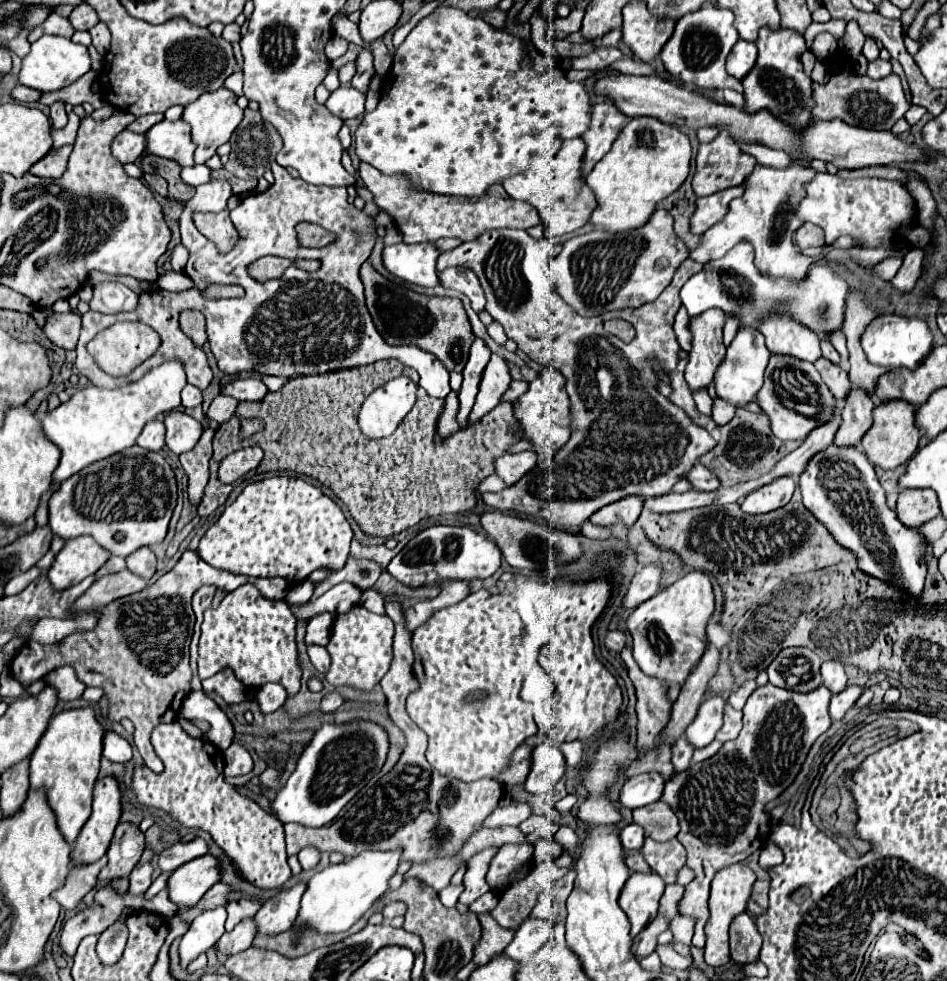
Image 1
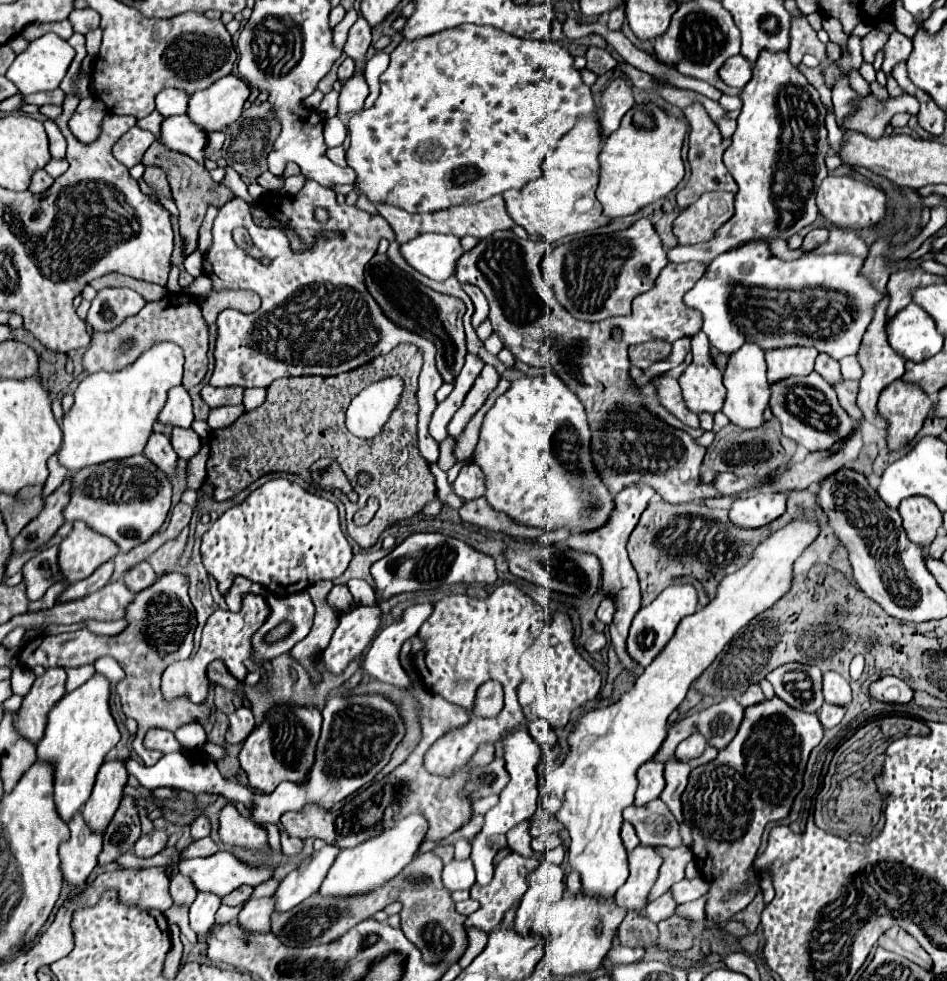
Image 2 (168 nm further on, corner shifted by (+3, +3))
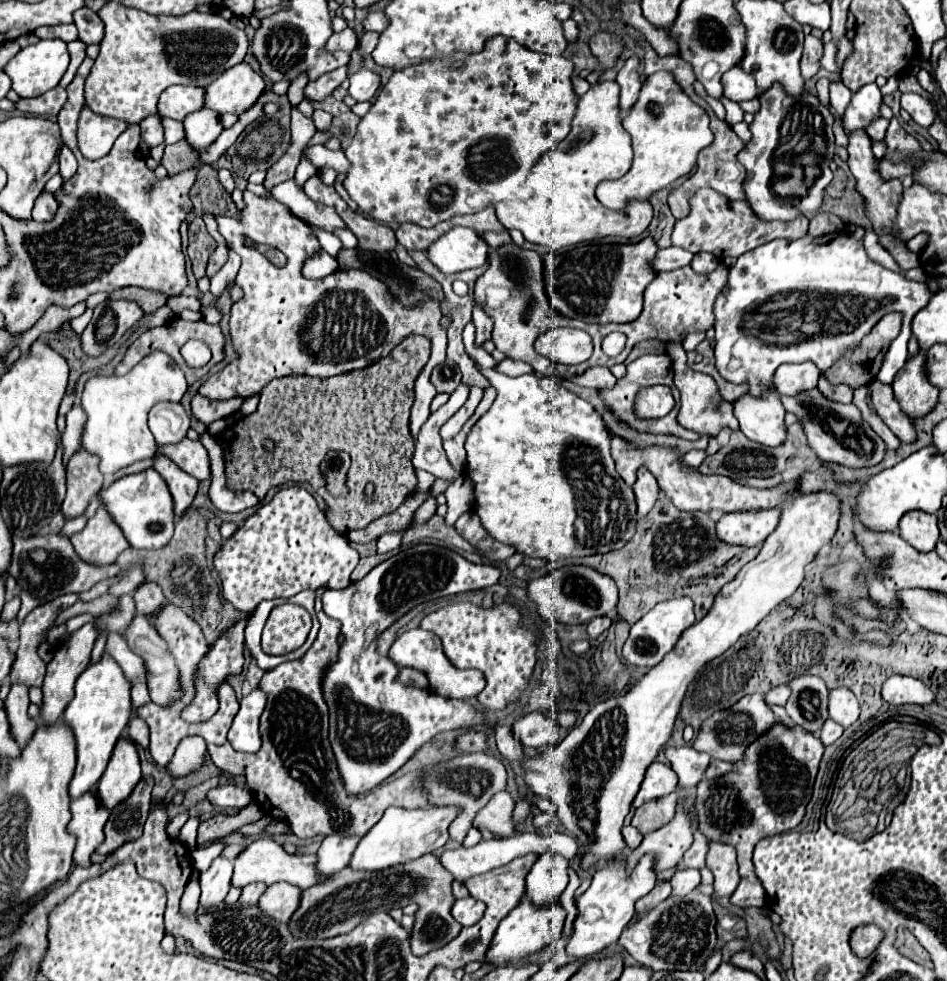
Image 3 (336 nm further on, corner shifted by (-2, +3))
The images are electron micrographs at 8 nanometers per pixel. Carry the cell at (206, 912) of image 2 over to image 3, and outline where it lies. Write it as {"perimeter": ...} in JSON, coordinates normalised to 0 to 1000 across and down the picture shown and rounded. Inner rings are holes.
{"perimeter":[[[230,873],[222,881],[222,885],[211,891],[211,903],[213,903],[211,926],[215,928],[232,926],[243,907],[243,897],[245,897],[245,879],[239,877],[237,873]]]}

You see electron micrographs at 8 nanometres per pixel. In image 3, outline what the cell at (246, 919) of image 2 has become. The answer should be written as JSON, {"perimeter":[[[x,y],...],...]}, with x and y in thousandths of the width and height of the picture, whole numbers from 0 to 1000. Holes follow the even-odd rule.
{"perimeter":[[[294,899],[283,903],[283,907],[275,915],[275,926],[283,934],[289,934],[294,940],[304,940],[306,934],[315,926],[319,907],[315,903],[308,903],[304,899]]]}

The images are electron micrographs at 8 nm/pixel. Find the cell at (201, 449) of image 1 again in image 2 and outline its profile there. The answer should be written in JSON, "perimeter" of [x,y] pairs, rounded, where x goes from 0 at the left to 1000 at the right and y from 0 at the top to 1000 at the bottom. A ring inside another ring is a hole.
{"perimeter":[[[214,451],[212,453],[212,459],[202,467],[197,469],[197,497],[200,499],[210,499],[219,481],[216,481],[216,473],[219,473],[219,467],[221,467],[221,453]]]}

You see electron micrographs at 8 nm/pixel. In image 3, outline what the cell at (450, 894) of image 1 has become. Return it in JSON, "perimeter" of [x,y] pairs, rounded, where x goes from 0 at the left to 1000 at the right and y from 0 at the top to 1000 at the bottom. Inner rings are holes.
{"perimeter":[[[587,848],[587,850],[583,850],[583,852],[547,850],[547,852],[532,854],[532,856],[509,856],[507,860],[503,860],[503,862],[498,862],[498,864],[486,862],[486,864],[479,864],[479,866],[469,866],[463,877],[465,877],[465,881],[467,881],[473,889],[479,891],[479,895],[482,895],[484,899],[490,899],[490,897],[494,897],[496,893],[511,891],[511,889],[517,889],[517,887],[522,887],[522,885],[528,885],[528,883],[536,881],[539,877],[543,877],[543,875],[547,875],[547,873],[553,873],[553,871],[560,871],[560,869],[564,869],[564,871],[570,873],[570,871],[574,871],[574,869],[579,869],[579,866],[585,866],[585,869],[593,871],[593,873],[600,875],[600,877],[604,877],[604,875],[608,875],[608,873],[612,871],[612,869],[610,869],[610,858],[608,858],[604,852],[600,852],[600,850],[596,850],[596,848]]]}

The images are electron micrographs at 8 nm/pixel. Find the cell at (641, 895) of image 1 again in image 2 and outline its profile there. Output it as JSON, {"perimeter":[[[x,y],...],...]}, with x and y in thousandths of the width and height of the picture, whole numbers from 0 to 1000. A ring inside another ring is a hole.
{"perimeter":[[[673,862],[664,869],[664,895],[649,909],[649,922],[662,930],[677,930],[694,897],[698,879],[700,877],[690,862]]]}

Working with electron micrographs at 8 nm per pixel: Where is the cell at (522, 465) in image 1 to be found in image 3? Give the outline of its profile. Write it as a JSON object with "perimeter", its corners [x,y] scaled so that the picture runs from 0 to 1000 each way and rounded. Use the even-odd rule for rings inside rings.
{"perimeter":[[[486,485],[479,493],[475,493],[469,502],[471,506],[471,514],[473,514],[473,522],[469,526],[469,534],[477,536],[486,524],[490,524],[492,520],[498,518],[498,499],[496,499],[496,491]]]}

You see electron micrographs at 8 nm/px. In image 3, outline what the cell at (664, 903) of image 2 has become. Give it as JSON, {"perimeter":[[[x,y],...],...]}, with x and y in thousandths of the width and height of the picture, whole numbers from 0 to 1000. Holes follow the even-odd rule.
{"perimeter":[[[716,887],[710,897],[710,911],[714,913],[724,913],[727,909],[731,909],[737,901],[739,901],[739,889],[737,887]]]}

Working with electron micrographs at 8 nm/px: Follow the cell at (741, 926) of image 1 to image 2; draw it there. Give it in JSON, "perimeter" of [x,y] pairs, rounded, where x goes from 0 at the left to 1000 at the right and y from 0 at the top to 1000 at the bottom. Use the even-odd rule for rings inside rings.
{"perimeter":[[[816,709],[814,714],[806,714],[804,718],[791,720],[787,724],[782,742],[778,744],[778,750],[770,756],[768,762],[759,765],[757,773],[749,779],[736,781],[730,791],[728,799],[719,811],[721,820],[721,836],[730,844],[732,852],[732,877],[742,893],[747,897],[749,907],[747,907],[747,938],[755,944],[766,942],[782,930],[797,913],[801,903],[787,905],[787,895],[789,887],[797,877],[806,846],[810,838],[814,836],[825,836],[833,830],[837,813],[846,805],[846,795],[850,787],[850,779],[854,773],[854,767],[867,756],[869,752],[869,742],[867,736],[863,734],[863,728],[850,728],[842,726],[842,722],[833,722],[823,709]]]}

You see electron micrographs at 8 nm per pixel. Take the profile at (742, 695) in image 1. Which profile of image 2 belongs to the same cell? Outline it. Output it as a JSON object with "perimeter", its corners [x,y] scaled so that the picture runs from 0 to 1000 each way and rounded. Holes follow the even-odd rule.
{"perimeter":[[[795,697],[795,699],[791,699],[782,709],[780,709],[780,718],[782,720],[795,720],[795,718],[799,718],[799,716],[804,716],[808,709],[806,709],[806,705],[804,705],[804,701],[799,699],[799,697]]]}

